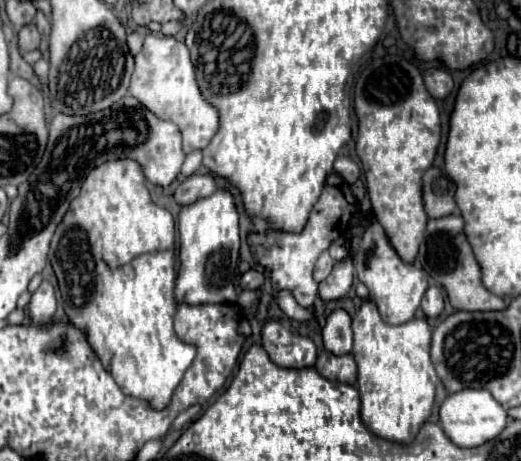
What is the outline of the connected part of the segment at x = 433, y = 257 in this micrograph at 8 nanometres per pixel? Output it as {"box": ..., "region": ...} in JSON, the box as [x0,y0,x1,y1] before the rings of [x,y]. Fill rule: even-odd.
{"box":[423,213,505,311],"region":[[[453,213],[441,219],[429,219],[427,233],[425,233],[425,255],[423,255],[423,269],[447,291],[449,301],[455,309],[461,311],[497,311],[505,309],[505,301],[493,293],[489,293],[481,281],[481,269],[473,255],[473,249],[463,233],[463,217]]]}

